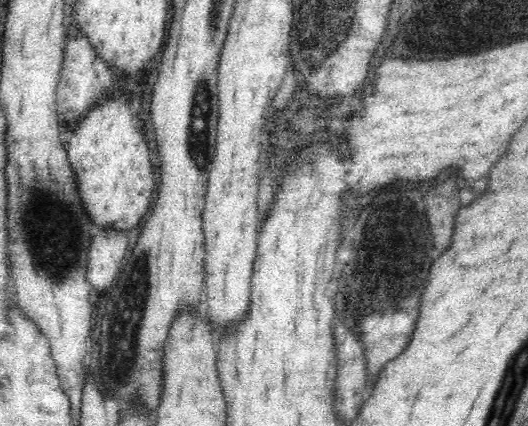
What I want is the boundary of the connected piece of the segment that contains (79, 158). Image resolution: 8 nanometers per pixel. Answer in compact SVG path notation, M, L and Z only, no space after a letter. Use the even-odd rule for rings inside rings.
M107 94L79 124L67 144L69 162L75 170L79 198L95 226L105 230L133 230L145 216L155 192L155 172L142 125L131 112L124 94ZM122 96L122 97L118 97Z

